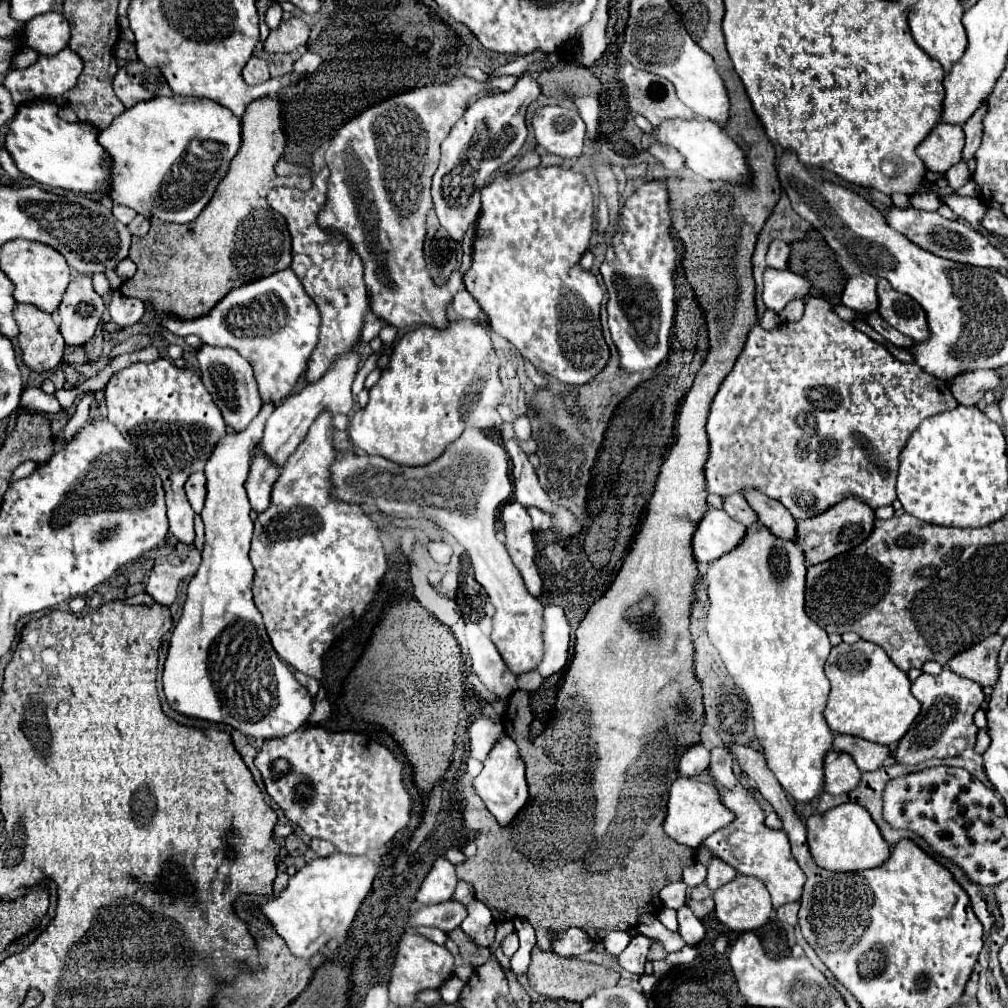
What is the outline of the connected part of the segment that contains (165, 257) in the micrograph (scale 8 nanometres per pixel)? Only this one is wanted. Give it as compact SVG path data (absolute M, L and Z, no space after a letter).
M262 97L252 101L246 107L240 121L242 121L240 151L232 159L226 177L218 183L218 189L210 199L210 205L206 205L206 209L188 225L152 219L150 233L144 239L132 239L130 259L138 265L138 271L132 279L128 279L120 287L124 295L150 301L158 313L166 311L182 319L194 319L206 315L206 311L210 311L230 289L236 289L244 283L268 277L276 271L290 267L292 263L290 235L284 219L268 207L266 195L274 187L298 187L306 191L312 187L312 177L278 177L274 173L274 165L282 157L286 147L280 119L280 101L276 97Z

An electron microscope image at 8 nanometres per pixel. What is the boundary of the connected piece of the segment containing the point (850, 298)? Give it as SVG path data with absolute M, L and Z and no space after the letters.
M860 273L846 283L842 293L842 305L858 313L868 313L868 311L876 311L878 307L878 301L872 301L874 297L876 297L876 279L872 275Z

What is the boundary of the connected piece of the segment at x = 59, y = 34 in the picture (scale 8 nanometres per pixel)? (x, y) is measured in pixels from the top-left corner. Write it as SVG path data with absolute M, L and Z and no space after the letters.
M46 13L34 17L24 25L24 43L38 55L56 55L70 41L70 25L60 13Z

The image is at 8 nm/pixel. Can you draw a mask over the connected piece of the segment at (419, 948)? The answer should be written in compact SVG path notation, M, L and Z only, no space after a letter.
M404 933L398 943L398 955L390 977L390 1001L398 1007L410 1007L416 1001L416 993L424 989L438 989L452 975L454 957L446 947L440 947L418 933Z

